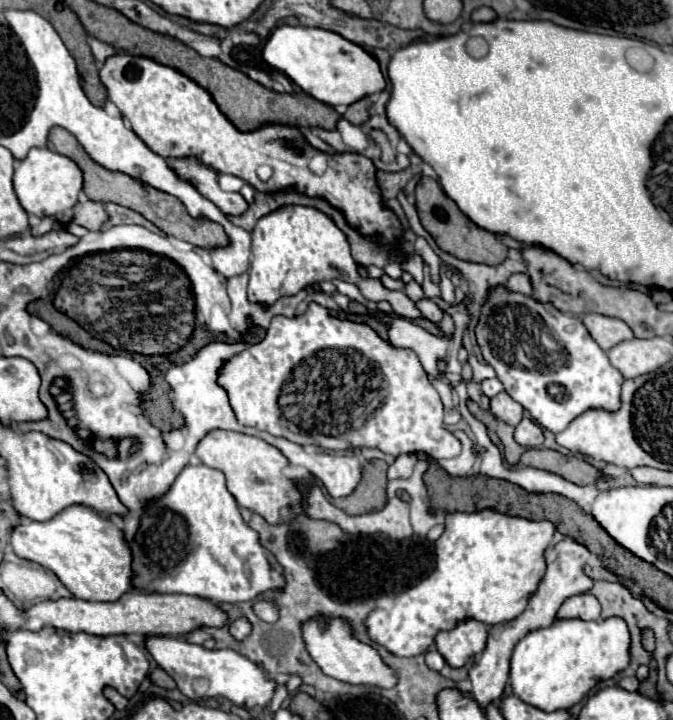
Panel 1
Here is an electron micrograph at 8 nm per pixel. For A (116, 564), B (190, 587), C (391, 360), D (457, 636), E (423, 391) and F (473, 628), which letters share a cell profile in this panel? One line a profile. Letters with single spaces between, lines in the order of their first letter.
A
B
C E
D F

